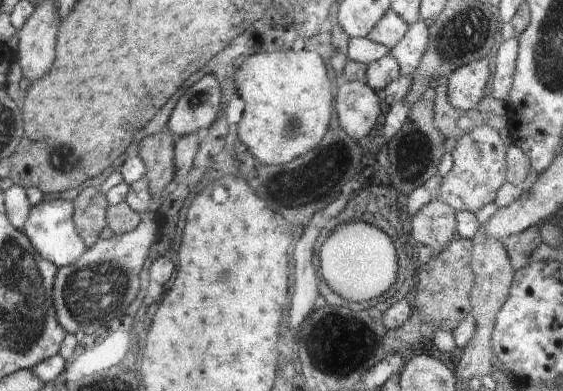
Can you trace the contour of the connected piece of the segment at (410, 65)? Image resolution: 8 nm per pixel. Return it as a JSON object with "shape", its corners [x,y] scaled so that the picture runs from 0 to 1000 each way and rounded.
{"shape":[[[748,49],[725,66],[716,100],[693,125],[693,138],[709,164],[710,192],[730,197],[758,125],[762,77],[760,59]]]}

